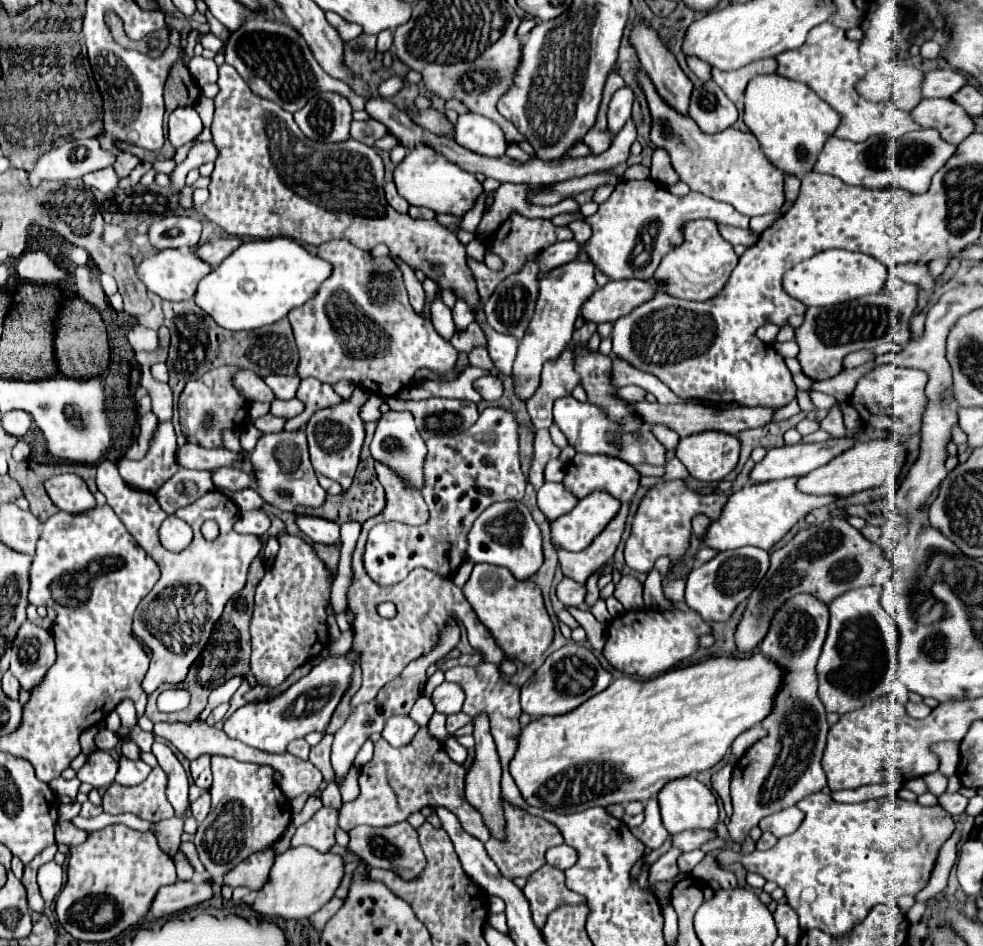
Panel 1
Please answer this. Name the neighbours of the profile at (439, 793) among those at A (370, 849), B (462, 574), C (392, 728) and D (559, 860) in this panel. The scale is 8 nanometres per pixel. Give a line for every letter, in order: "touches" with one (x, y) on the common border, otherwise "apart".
A: touches (377, 827)
B: apart
C: touches (404, 744)
D: apart

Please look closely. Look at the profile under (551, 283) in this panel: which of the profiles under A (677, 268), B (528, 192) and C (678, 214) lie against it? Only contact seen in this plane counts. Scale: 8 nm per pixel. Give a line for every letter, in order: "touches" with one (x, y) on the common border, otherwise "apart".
A: apart
B: apart
C: touches (593, 263)

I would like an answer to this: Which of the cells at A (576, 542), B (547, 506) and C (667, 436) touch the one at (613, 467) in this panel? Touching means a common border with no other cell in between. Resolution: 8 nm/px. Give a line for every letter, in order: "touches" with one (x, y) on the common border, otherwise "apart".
A: touches (605, 492)
B: touches (569, 491)
C: apart

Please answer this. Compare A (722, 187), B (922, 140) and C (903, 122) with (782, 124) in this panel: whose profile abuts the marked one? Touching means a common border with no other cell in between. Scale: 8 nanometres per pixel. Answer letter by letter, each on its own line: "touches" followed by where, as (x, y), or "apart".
A: touches (765, 155)
B: touches (820, 152)
C: touches (815, 94)

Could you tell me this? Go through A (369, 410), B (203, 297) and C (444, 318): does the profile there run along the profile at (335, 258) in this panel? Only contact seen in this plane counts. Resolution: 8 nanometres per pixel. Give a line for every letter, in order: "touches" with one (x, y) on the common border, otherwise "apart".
A: touches (380, 393)
B: touches (319, 285)
C: touches (437, 332)

